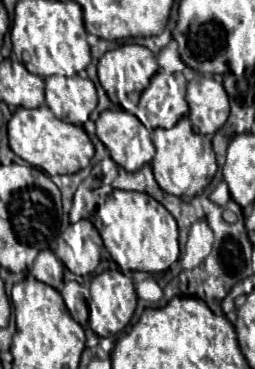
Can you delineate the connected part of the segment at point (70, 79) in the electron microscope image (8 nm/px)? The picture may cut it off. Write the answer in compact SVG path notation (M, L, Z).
M87 66L74 76L50 76L50 78L46 78L46 104L48 104L48 108L56 114L56 118L60 118L64 122L70 122L70 124L76 124L76 126L82 126L84 122L88 122L90 112L96 108L96 88L88 80L86 69Z

